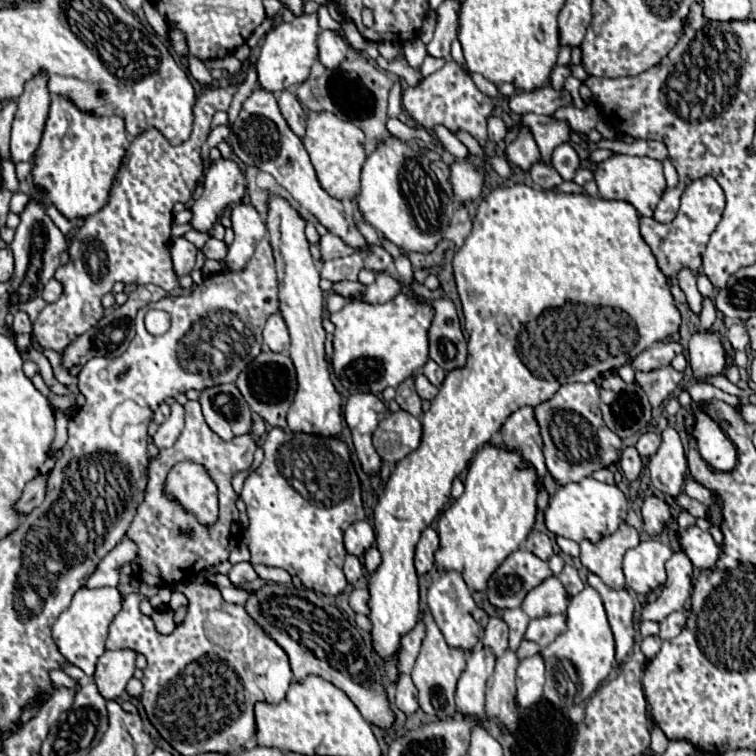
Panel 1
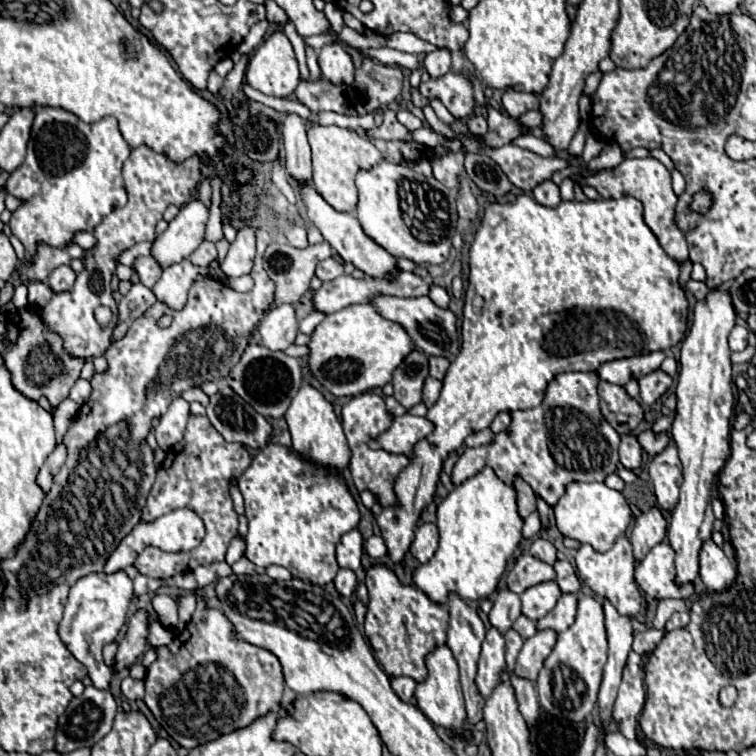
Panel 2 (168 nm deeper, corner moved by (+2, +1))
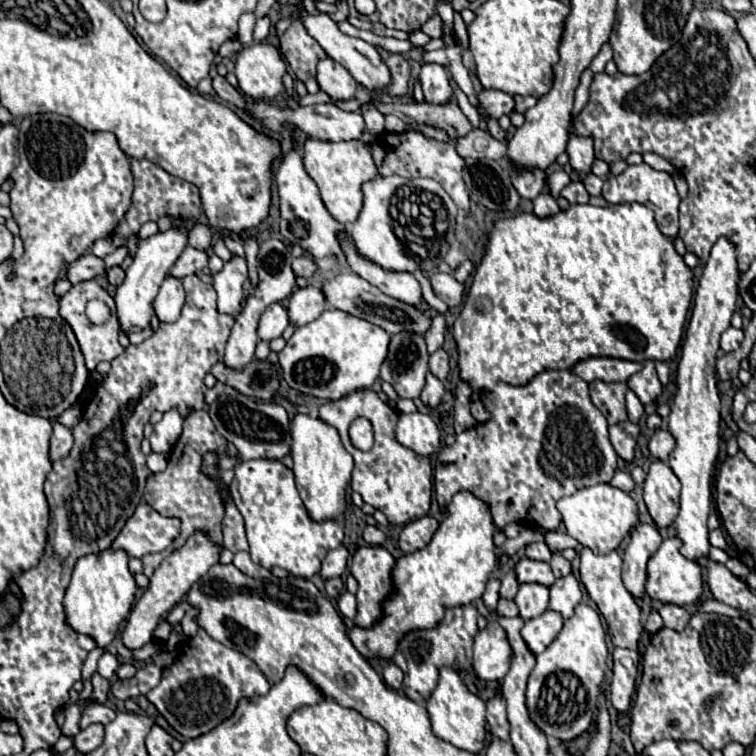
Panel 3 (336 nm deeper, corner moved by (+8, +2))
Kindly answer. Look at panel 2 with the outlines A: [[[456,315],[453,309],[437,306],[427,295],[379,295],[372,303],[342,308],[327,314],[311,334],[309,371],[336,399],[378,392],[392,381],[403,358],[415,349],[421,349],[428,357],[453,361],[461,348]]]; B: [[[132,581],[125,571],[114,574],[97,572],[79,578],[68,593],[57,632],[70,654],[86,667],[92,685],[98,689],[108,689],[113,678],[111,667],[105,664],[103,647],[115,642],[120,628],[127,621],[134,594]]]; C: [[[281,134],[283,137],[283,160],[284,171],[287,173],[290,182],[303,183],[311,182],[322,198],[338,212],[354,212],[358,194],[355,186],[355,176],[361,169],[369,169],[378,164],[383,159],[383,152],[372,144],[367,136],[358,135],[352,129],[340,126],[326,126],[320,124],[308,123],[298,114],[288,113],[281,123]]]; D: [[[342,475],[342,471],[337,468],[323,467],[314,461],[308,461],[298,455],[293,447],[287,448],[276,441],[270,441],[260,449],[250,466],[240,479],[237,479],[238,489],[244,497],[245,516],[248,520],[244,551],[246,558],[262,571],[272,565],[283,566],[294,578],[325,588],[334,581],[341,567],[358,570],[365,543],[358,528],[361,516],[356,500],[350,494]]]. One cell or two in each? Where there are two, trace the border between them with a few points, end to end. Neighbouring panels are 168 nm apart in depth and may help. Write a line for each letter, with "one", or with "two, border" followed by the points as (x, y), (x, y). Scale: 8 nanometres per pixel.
A: two, border (372, 303), (382, 316), (395, 321), (402, 327), (415, 348)
B: one
C: two, border (309, 124), (306, 129), (306, 137), (310, 146), (311, 181)
D: two, border (357, 527), (346, 531), (336, 542), (335, 557), (340, 567)

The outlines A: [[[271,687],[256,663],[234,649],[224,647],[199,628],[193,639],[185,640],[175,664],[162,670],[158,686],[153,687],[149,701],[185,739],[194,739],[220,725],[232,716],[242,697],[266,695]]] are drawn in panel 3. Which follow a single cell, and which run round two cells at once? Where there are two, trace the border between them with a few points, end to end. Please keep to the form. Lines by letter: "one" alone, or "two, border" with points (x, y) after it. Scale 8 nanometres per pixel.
A: one

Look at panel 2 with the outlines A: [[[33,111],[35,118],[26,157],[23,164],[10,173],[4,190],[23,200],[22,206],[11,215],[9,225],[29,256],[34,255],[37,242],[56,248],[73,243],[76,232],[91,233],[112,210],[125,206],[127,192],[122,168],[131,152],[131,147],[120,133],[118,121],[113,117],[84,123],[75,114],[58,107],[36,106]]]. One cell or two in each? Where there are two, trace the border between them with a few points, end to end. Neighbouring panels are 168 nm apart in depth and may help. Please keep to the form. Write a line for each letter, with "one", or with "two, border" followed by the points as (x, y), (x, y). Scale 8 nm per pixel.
A: one

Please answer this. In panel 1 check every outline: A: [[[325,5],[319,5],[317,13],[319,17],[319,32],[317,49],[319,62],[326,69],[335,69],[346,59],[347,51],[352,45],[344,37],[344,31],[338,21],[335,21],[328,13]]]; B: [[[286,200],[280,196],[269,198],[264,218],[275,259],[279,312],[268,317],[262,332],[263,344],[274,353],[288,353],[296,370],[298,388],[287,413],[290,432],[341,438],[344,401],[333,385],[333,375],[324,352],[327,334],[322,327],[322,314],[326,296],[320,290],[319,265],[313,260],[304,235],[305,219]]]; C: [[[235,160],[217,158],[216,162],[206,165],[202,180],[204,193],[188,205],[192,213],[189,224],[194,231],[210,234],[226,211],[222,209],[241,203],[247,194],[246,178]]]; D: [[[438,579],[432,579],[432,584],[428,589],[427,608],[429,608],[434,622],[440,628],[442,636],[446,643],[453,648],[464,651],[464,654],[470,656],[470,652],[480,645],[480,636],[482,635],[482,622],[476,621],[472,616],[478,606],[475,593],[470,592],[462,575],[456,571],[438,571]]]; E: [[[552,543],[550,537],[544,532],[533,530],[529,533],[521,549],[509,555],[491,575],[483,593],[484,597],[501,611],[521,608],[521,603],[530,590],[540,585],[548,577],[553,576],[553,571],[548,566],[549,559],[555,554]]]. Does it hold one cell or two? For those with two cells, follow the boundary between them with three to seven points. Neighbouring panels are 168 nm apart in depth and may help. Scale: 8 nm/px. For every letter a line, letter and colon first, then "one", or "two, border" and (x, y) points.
A: two, border (321, 30), (333, 30), (349, 48)
B: two, border (279, 311), (290, 337), (288, 352)
C: one
D: one
E: two, border (522, 547), (535, 555), (547, 562)

